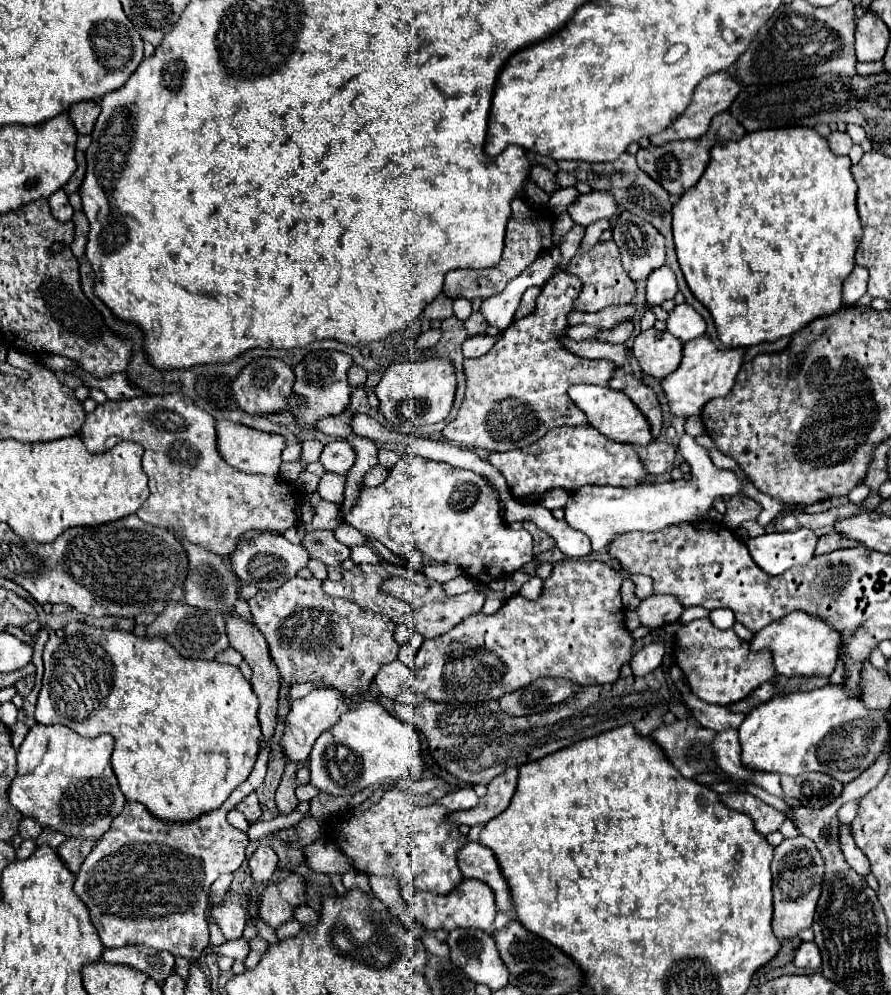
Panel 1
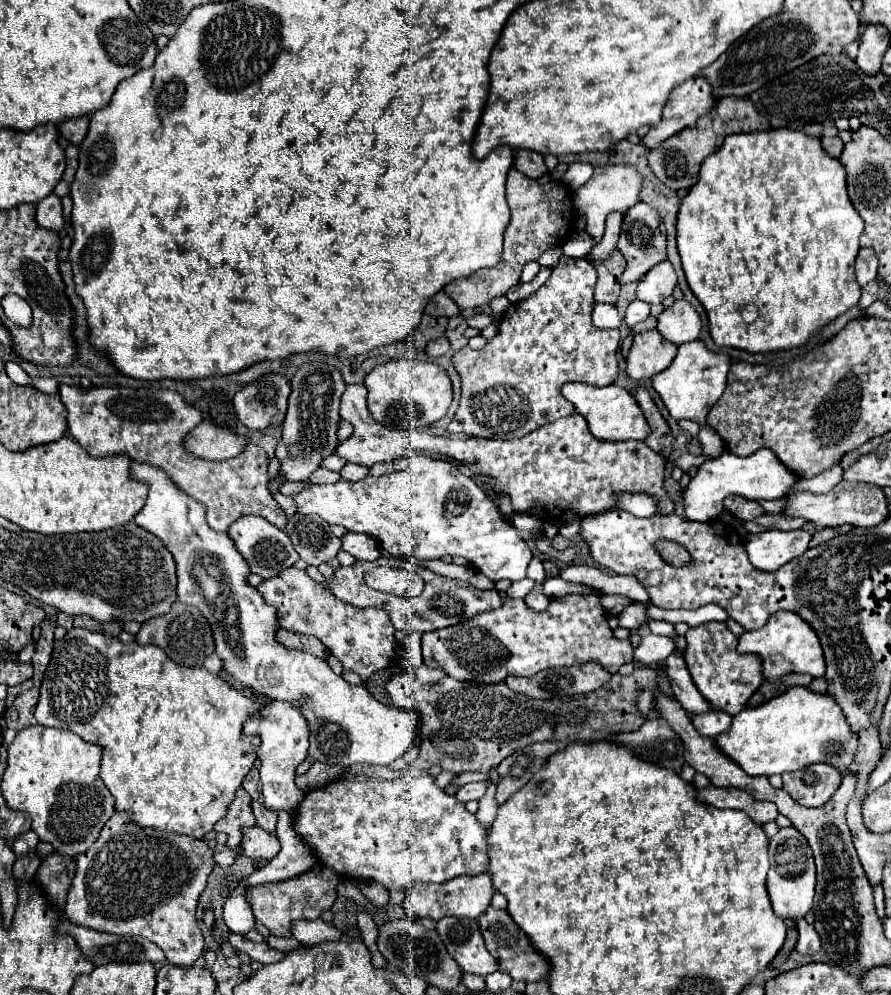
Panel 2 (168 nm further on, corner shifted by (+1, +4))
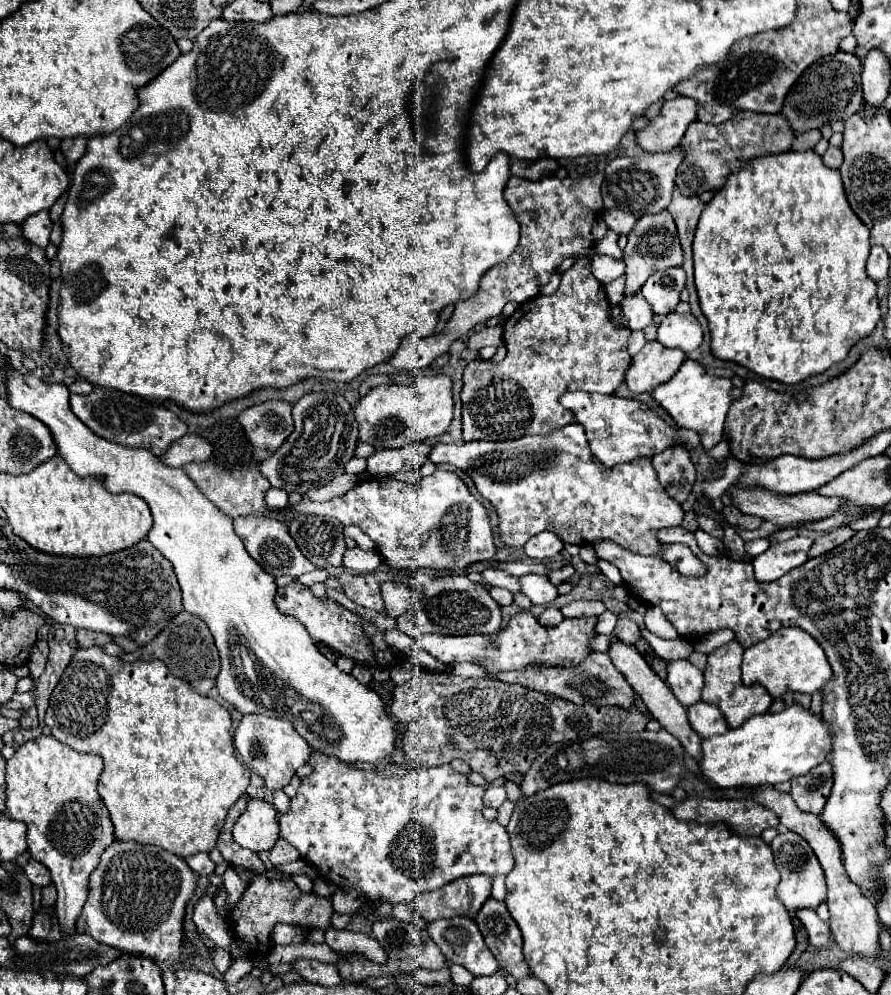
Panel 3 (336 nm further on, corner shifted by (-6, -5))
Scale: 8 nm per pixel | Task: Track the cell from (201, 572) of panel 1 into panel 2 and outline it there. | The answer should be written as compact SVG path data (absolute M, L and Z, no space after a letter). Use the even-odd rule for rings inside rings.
M132 459L132 463L130 463L130 477L132 477L134 481L142 481L142 483L148 485L148 499L146 499L146 505L144 505L144 507L140 509L140 513L134 517L134 523L140 525L140 527L146 529L146 531L152 531L152 535L156 535L156 537L168 547L168 551L172 553L174 563L176 563L176 577L178 577L178 601L182 601L182 603L186 603L186 605L198 607L198 609L202 611L202 615L208 619L208 623L210 623L210 627L212 627L212 633L214 633L216 655L222 659L222 669L224 669L228 675L232 675L236 681L240 681L246 689L250 689L250 695L252 695L256 701L262 701L262 699L268 697L268 699L278 699L278 701L296 703L296 707L300 707L300 711L302 711L302 715L306 717L308 727L310 727L310 757L312 757L314 761L322 761L322 763L328 763L328 765L348 765L348 767L350 767L350 765L354 765L354 763L390 765L394 759L398 759L398 757L410 747L410 743L412 743L412 739L414 739L414 731L416 731L416 725L418 725L416 713L412 713L412 711L408 711L408 709L398 709L398 707L386 707L386 705L382 705L374 695L370 695L370 691L368 691L366 687L362 687L362 685L354 685L354 687L352 687L350 683L346 683L346 681L342 679L342 675L336 675L336 673L328 667L326 659L320 659L320 657L316 657L316 655L312 655L312 653L308 653L308 651L290 649L290 647L284 647L282 643L278 643L278 641L276 641L276 633L278 633L278 615L276 615L276 609L270 607L270 605L262 599L262 593L256 591L256 587L252 587L252 585L248 583L250 567L248 567L246 559L242 559L240 551L234 547L234 541L230 539L230 535L228 535L228 533L218 533L218 531L210 529L210 525L206 523L206 507L202 507L202 503L198 503L194 497L184 495L182 489L176 487L176 483L172 483L172 479L170 479L166 473L162 473L160 467L154 467L154 465L150 465L150 463L138 463L138 461Z

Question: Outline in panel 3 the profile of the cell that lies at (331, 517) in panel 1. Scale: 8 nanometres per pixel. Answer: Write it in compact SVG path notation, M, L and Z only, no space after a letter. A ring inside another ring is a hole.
M271 488L271 490L267 490L267 494L265 494L265 500L267 500L267 506L271 506L271 508L285 508L287 494L285 494L283 490Z

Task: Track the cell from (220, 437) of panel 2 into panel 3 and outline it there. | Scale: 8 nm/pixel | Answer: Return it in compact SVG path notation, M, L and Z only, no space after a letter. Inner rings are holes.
M187 434L181 440L171 444L169 452L161 456L161 460L169 466L183 466L189 462L207 462L213 456L213 446L197 434Z

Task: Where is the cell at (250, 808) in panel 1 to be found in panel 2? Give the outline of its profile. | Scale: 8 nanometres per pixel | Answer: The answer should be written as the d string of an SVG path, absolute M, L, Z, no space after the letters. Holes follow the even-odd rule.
M252 801L252 811L254 811L258 827L262 827L264 831L270 831L270 833L276 831L276 813L274 811L270 811L268 807L264 807L258 801Z

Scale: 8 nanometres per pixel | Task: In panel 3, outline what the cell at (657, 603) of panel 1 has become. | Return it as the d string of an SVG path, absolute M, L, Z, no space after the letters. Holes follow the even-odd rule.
M619 618L613 634L615 634L621 642L625 642L625 644L635 644L637 638L641 636L639 626L637 626L633 620L629 620L629 618Z

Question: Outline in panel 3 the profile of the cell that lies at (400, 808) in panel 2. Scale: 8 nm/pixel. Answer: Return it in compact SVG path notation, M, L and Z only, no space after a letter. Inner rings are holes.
M313 750L313 756L309 758L309 764L313 766L313 774L301 780L301 786L297 790L297 796L291 800L291 810L287 814L283 814L279 818L279 836L285 838L289 844L293 844L299 854L303 856L303 860L315 864L321 872L321 876L335 884L335 886L343 886L343 888L353 888L363 892L367 898L371 900L379 900L385 898L391 904L399 904L399 902L411 902L413 898L417 898L423 892L431 892L437 890L445 884L449 884L451 880L457 880L461 876L469 876L469 874L487 874L491 878L495 876L507 876L513 870L513 852L509 846L509 834L505 832L505 828L497 822L497 820L485 820L481 816L483 810L483 788L481 786L471 786L467 784L467 778L455 770L451 770L451 766L437 766L437 768L417 768L401 778L387 778L381 776L373 770L357 770L351 768L349 764L339 762L337 758L331 756L321 756L321 752Z

